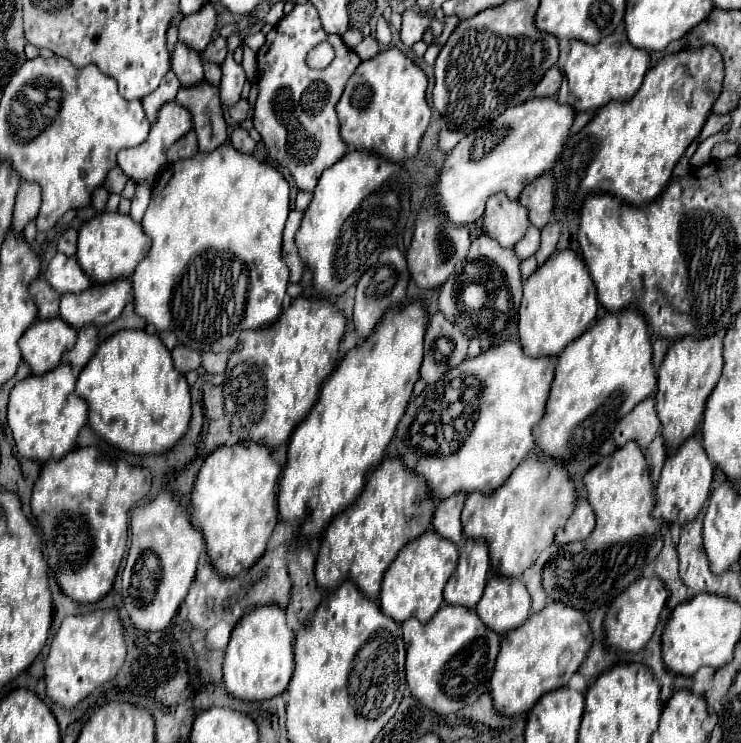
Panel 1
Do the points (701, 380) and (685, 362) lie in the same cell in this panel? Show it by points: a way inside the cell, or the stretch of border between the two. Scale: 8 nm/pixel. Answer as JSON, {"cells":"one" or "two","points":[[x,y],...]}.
{"cells":"one","points":[[694,371]]}

